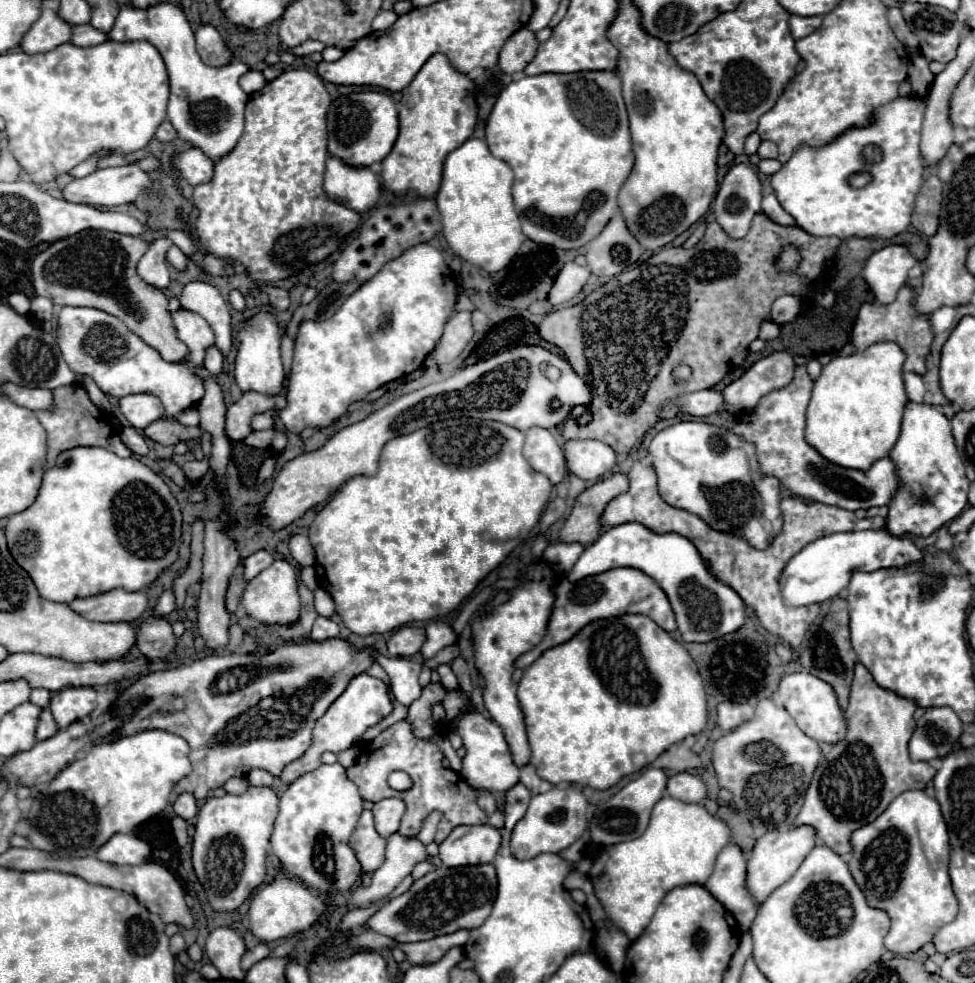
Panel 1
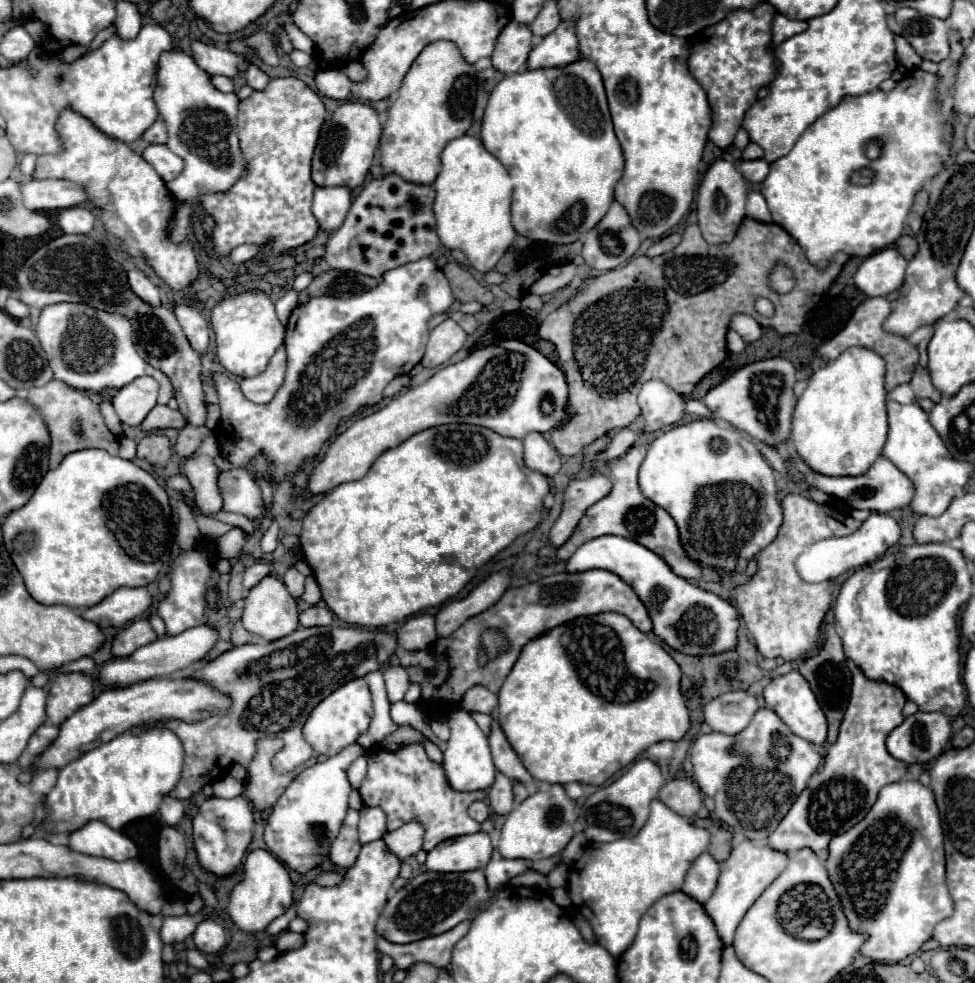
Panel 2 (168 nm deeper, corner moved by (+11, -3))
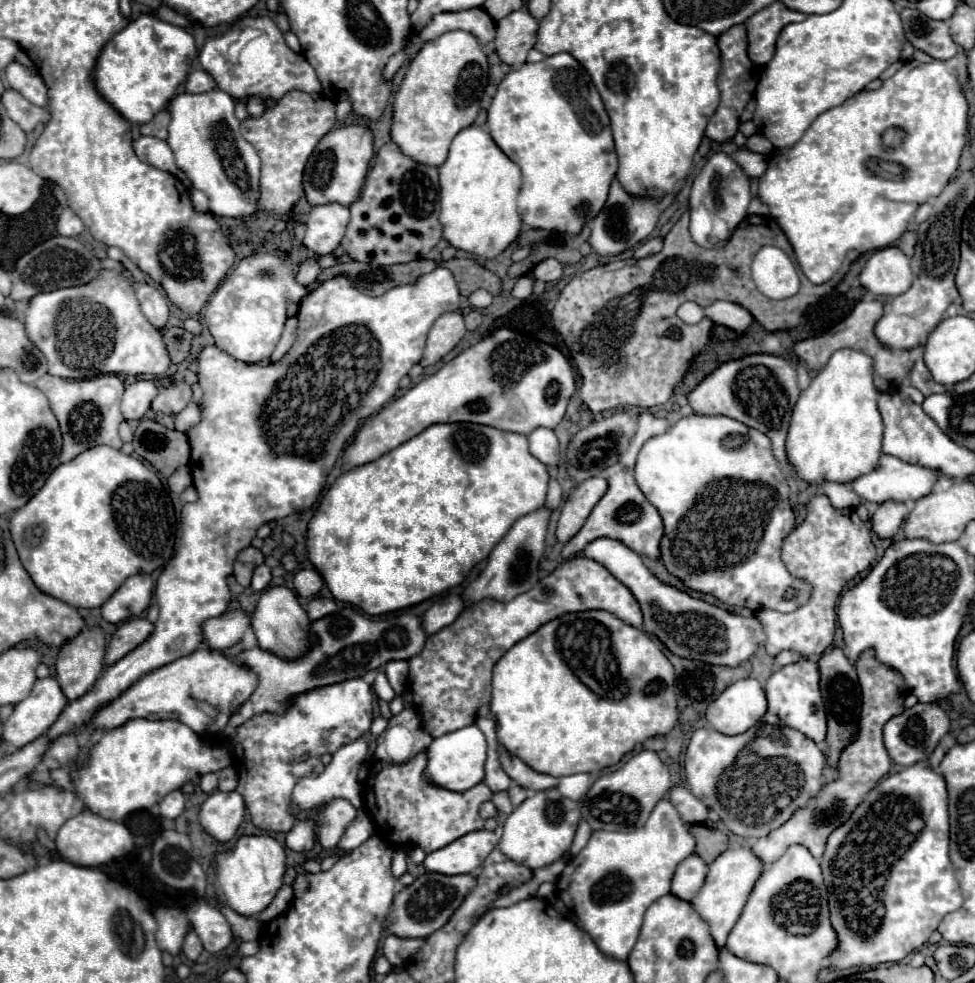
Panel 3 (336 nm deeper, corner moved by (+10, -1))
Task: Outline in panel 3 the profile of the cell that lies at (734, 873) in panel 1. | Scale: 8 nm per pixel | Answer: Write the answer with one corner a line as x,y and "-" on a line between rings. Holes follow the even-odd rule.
689,855
687,859
683,859
671,879
671,895
683,899
683,901
691,901
697,893
697,889
701,889
703,881
705,881
705,873
707,873
707,865
701,861
701,857
697,855

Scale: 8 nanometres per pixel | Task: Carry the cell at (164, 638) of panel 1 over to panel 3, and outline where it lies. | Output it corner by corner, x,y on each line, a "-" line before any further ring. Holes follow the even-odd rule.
135,617
135,619
121,623
121,627
115,631
115,635
111,637
111,643
107,647
105,663
107,665
117,663
129,651
133,651
137,645
141,645
151,633
153,633
153,623
149,623
143,617

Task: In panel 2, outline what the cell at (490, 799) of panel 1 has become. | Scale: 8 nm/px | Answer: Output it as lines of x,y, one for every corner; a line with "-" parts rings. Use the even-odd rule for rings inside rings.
474,801
470,807
468,807
468,813
470,813
470,817
472,819
476,819
476,821
486,821
488,819
488,815
490,815
490,811
488,811
488,805
484,803
484,801

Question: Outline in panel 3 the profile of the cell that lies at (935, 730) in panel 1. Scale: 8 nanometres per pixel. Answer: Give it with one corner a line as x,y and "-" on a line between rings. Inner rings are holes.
917,703
911,709
905,709
901,715
891,717
883,729
883,737
893,763
907,767
927,759
947,731
949,731
949,717
937,703

